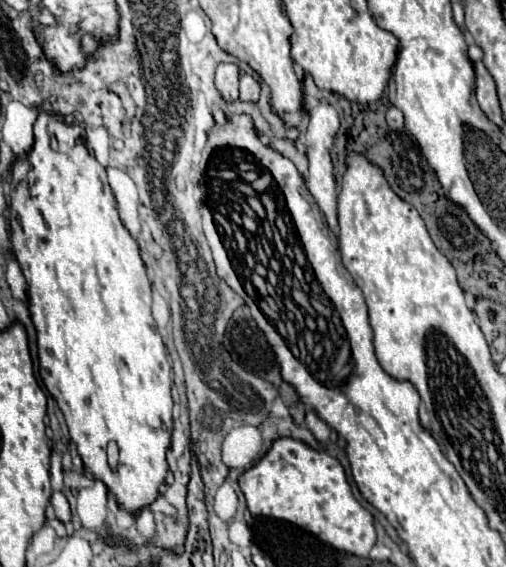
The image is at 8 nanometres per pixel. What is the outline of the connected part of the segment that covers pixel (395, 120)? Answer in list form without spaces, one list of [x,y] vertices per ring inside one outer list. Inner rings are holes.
[[[391,106],[387,110],[387,124],[389,130],[400,132],[404,128],[404,116],[401,114],[401,110],[397,110],[395,106]]]

